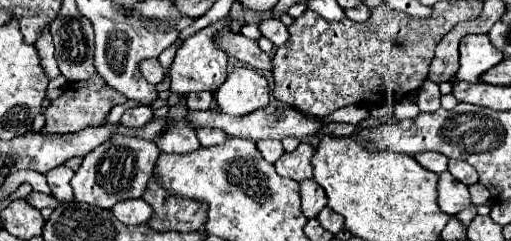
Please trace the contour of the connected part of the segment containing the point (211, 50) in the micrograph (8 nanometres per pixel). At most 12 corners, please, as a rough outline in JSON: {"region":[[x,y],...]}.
{"region":[[230,16],[190,36],[170,68],[170,90],[216,92],[226,54],[214,34]]}

